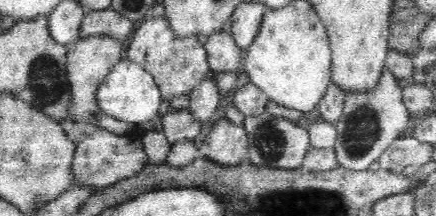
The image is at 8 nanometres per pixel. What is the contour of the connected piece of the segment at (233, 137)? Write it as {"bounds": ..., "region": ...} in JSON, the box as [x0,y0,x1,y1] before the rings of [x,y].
{"bounds":[199,117,247,165],"region":[[[221,117],[205,135],[199,152],[201,156],[213,161],[233,165],[247,160],[247,144],[245,129],[231,123],[226,117]]]}

